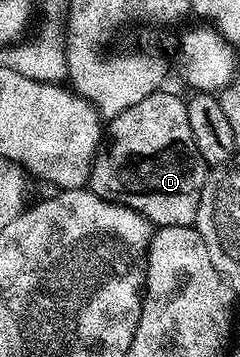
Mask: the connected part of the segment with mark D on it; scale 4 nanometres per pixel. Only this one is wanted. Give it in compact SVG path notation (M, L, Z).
M167 90L154 91L110 120L112 143L91 166L89 189L105 201L122 203L143 215L156 228L189 227L197 217L209 168L197 153L184 96Z

